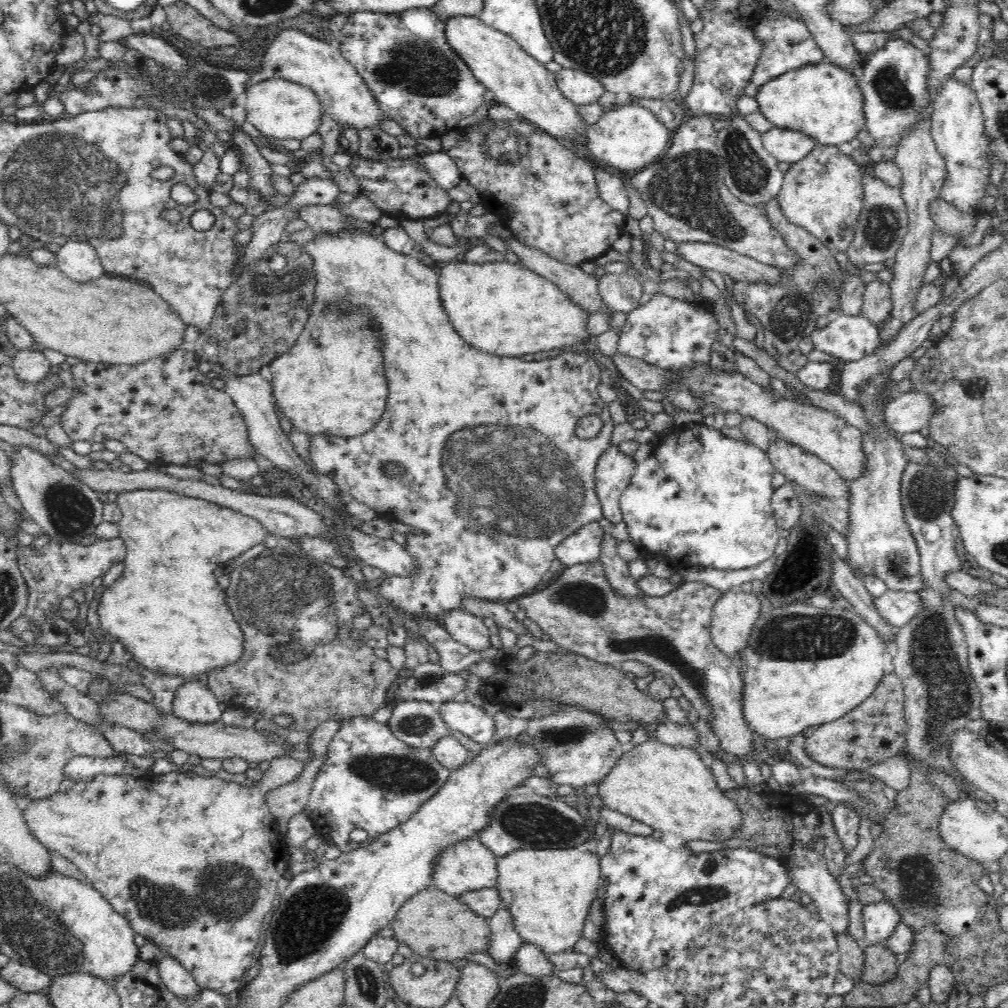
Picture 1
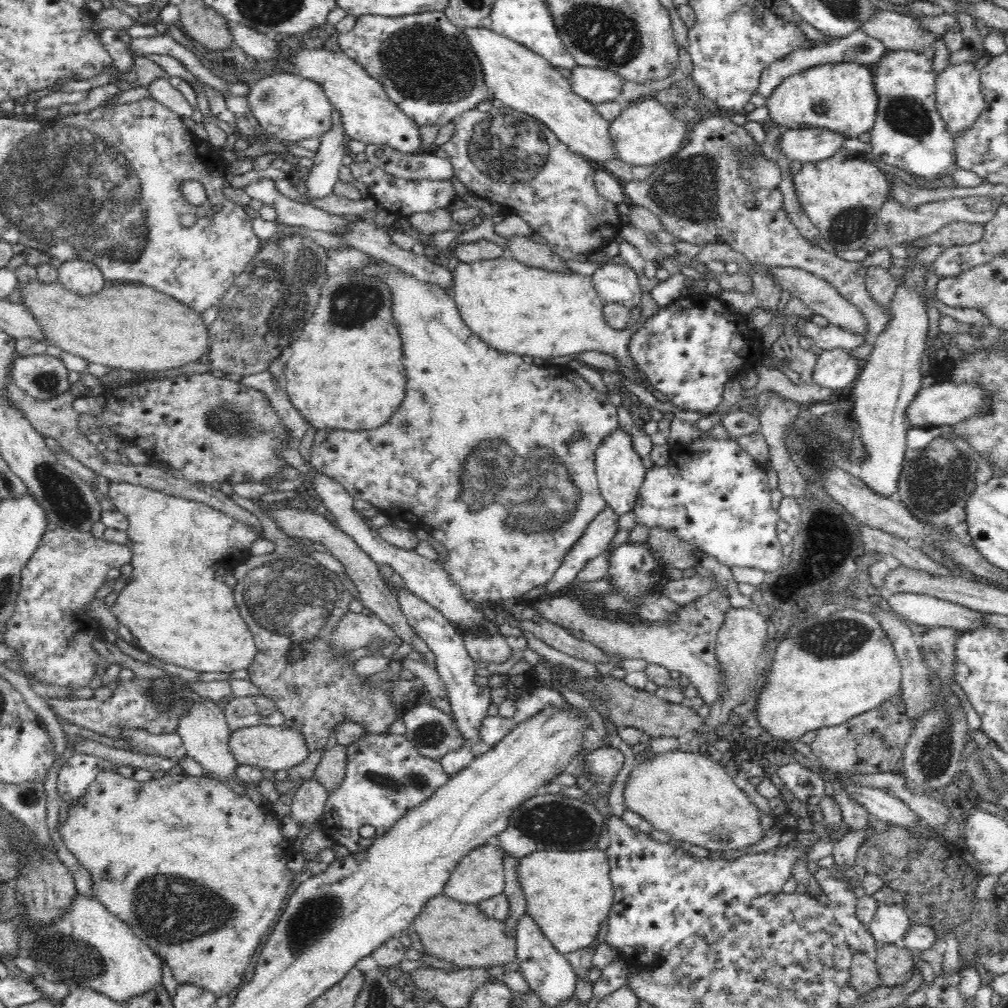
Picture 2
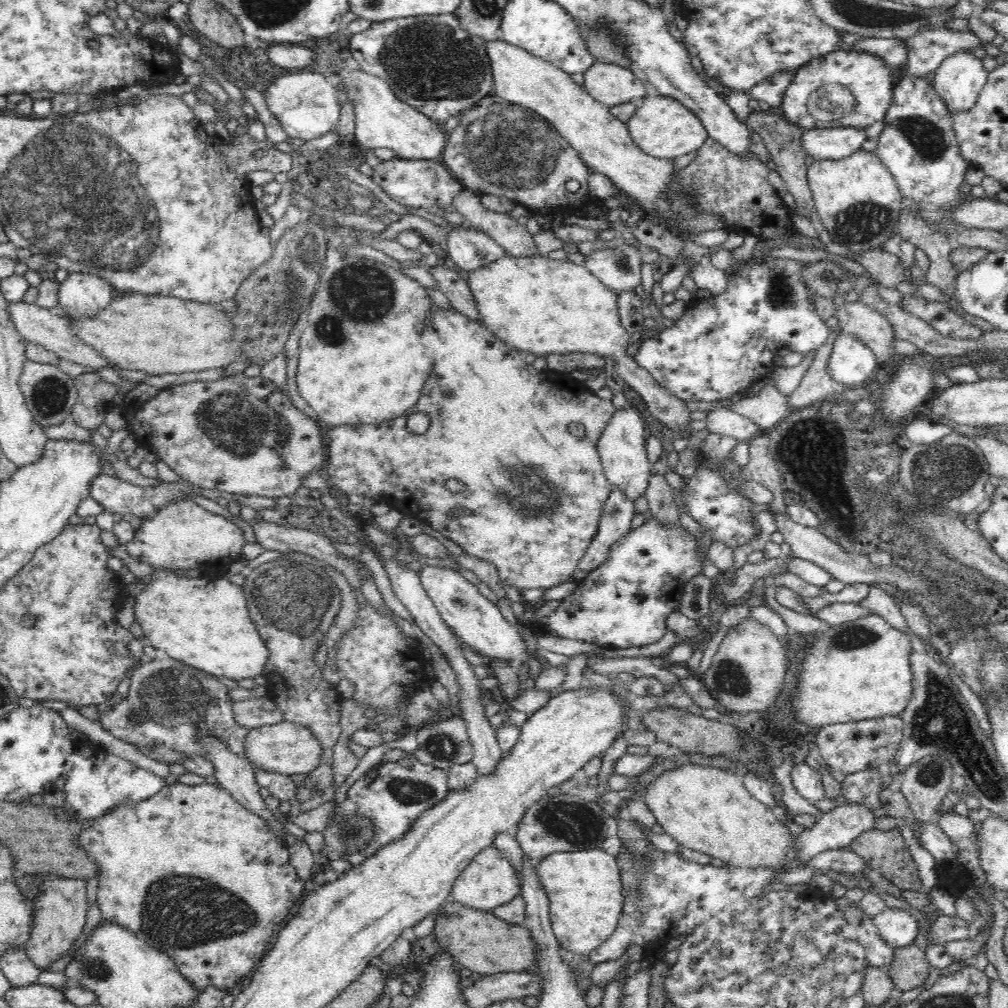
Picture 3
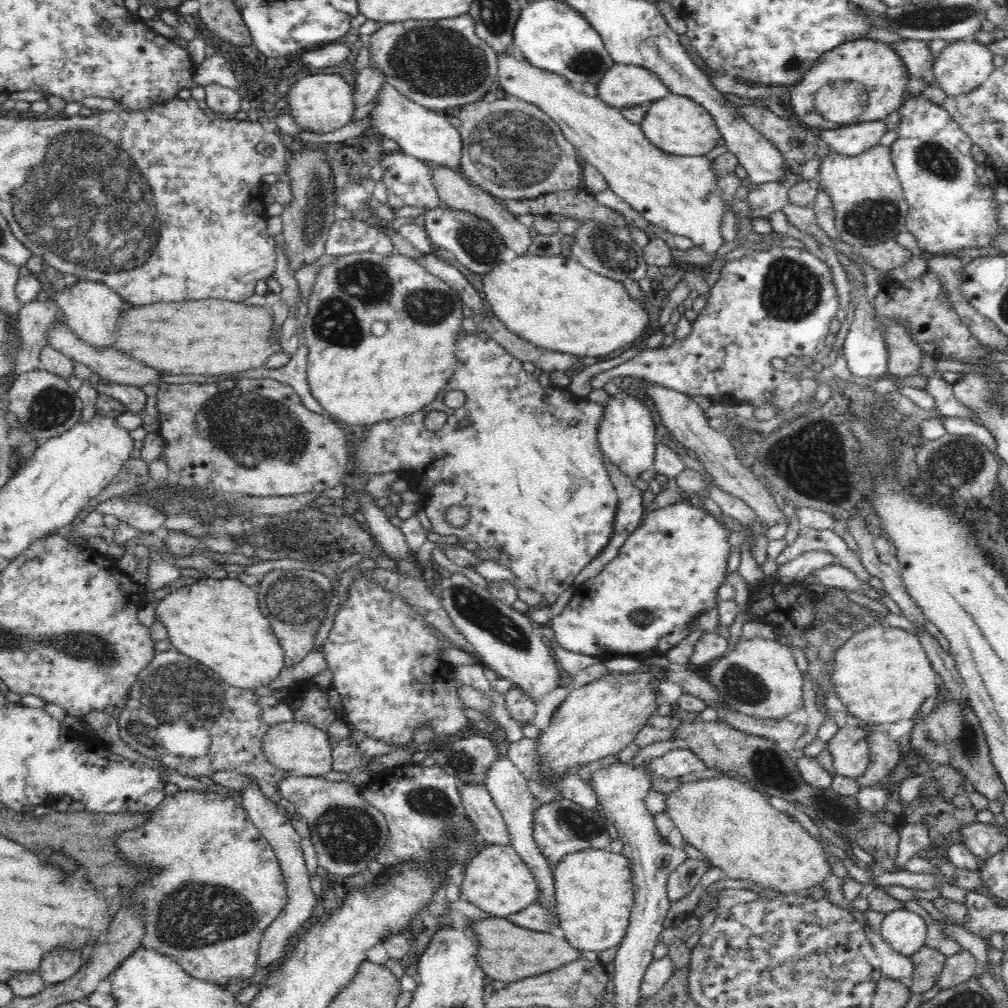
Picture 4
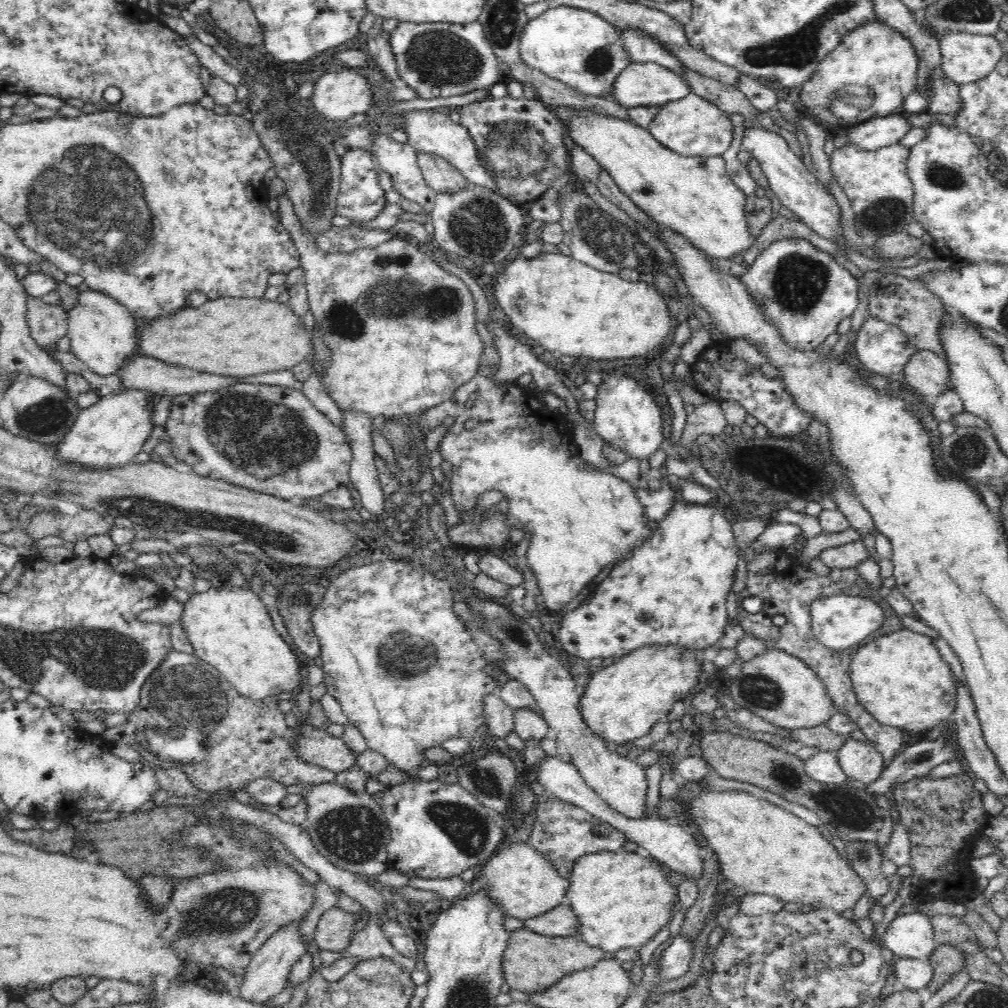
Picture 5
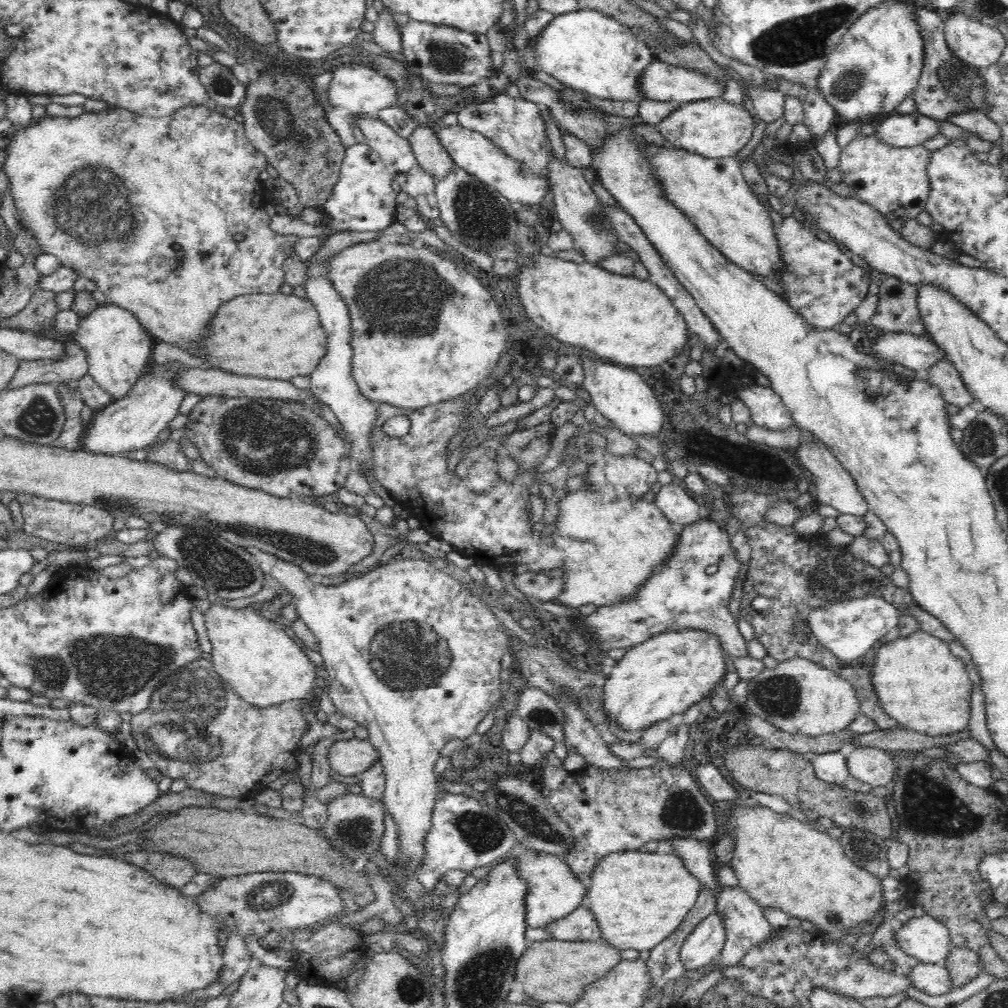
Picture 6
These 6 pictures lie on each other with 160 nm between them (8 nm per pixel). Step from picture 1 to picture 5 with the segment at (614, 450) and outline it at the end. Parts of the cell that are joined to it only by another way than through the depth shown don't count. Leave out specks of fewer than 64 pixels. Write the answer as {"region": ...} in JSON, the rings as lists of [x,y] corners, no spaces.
{"region":[[[605,375],[605,382],[597,388],[593,424],[599,438],[610,447],[624,451],[628,459],[636,458],[645,466],[663,441],[662,409],[656,396],[646,392],[634,378]]]}

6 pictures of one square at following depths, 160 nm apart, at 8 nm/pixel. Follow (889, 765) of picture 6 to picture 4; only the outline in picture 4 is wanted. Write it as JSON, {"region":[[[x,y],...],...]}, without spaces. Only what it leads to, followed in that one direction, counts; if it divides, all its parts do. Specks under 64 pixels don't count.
{"region":[[[850,723],[839,728],[836,734],[826,741],[836,774],[853,779],[864,774],[870,760],[868,736],[868,729]]]}

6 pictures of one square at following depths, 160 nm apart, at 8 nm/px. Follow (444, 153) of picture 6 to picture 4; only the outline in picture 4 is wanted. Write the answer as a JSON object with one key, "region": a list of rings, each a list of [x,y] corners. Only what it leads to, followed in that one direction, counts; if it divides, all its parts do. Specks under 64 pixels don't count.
{"region":[[[424,160],[424,163],[428,163],[432,167],[432,183],[438,191],[438,196],[442,200],[443,204],[454,210],[462,210],[469,212],[486,222],[489,222],[501,236],[501,239],[510,250],[514,250],[517,256],[522,256],[528,253],[528,248],[532,242],[530,237],[530,229],[520,221],[515,214],[512,214],[503,204],[497,201],[497,197],[492,196],[489,192],[482,190],[478,185],[472,184],[467,181],[467,178],[460,174],[459,170],[452,169],[448,166],[436,164]]]}

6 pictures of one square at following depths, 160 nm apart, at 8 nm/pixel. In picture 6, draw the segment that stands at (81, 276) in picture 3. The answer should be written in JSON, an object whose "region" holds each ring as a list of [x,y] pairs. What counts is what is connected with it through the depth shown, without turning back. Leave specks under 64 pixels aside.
{"region":[[[114,303],[100,304],[92,314],[80,319],[72,338],[88,357],[89,376],[113,399],[121,399],[149,370],[155,340],[142,328],[134,314]]]}

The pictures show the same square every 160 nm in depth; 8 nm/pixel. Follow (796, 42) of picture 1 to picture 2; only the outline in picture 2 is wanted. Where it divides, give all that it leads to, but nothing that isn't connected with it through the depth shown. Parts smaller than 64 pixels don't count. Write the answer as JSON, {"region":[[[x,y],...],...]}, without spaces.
{"region":[[[854,31],[852,34],[840,39],[832,39],[827,42],[811,40],[809,45],[796,47],[792,52],[781,59],[776,59],[771,65],[761,72],[757,92],[768,100],[772,91],[785,79],[793,74],[798,74],[812,66],[828,64],[830,62],[855,62],[856,64],[875,65],[884,54],[887,48],[876,38],[872,38],[865,31]]]}

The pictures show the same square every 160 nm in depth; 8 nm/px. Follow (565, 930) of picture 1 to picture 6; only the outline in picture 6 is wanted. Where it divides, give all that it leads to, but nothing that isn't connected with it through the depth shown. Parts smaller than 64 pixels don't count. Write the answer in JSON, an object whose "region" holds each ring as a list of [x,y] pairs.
{"region":[[[641,849],[612,853],[602,858],[592,872],[585,899],[590,900],[589,909],[594,919],[598,921],[602,940],[618,950],[634,948],[641,951],[653,949],[680,927],[690,908],[694,906],[701,889],[698,879],[684,867],[684,861],[680,857],[672,854],[649,853]]]}

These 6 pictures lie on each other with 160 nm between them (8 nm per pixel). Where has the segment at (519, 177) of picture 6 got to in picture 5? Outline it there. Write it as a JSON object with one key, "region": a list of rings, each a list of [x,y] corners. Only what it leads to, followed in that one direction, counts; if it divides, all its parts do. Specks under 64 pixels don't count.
{"region":[[[433,109],[410,110],[403,117],[403,129],[407,134],[407,143],[418,152],[424,154],[435,154],[447,160],[452,166],[459,170],[471,185],[485,187],[495,190],[495,182],[492,175],[484,170],[483,162],[478,158],[476,145],[468,130],[461,123],[452,122],[446,111],[434,111]]]}

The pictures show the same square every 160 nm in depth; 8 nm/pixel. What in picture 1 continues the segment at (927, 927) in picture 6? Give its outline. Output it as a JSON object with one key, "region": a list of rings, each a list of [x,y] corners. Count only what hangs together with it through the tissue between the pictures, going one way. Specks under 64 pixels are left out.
{"region":[[[884,900],[864,905],[861,915],[864,919],[865,937],[874,944],[884,944],[896,926],[902,923],[900,913]]]}

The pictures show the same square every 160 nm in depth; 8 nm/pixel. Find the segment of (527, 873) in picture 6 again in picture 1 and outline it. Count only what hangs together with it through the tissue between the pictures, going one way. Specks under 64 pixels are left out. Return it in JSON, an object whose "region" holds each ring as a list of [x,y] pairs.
{"region":[[[475,836],[462,839],[456,846],[448,846],[442,850],[434,862],[432,882],[442,892],[457,897],[468,891],[494,887],[498,878],[498,859],[488,848]]]}

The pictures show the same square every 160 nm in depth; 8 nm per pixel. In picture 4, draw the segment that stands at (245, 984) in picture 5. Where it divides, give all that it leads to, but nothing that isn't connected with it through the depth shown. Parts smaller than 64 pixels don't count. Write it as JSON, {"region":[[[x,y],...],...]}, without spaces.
{"region":[[[257,782],[248,783],[246,790],[241,792],[241,794],[242,805],[244,805],[246,813],[250,816],[253,824],[266,837],[266,841],[268,841],[270,847],[277,855],[287,888],[287,903],[284,905],[284,910],[268,926],[268,929],[264,931],[262,940],[260,941],[260,948],[258,948],[260,958],[258,958],[258,966],[256,966],[256,975],[262,976],[268,973],[271,964],[282,962],[285,954],[288,954],[288,950],[284,946],[288,946],[290,938],[304,926],[305,922],[311,922],[314,919],[317,899],[310,887],[310,875],[308,874],[306,860],[304,860],[301,848],[301,841],[303,839],[297,834],[290,817],[283,813],[278,805],[270,801],[269,797],[263,794]]]}

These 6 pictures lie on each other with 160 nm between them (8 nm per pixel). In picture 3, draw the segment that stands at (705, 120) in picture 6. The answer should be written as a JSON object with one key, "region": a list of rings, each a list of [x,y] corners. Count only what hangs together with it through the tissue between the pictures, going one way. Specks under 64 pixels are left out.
{"region":[[[646,96],[625,122],[632,140],[646,153],[659,159],[676,158],[698,150],[709,137],[700,119],[679,101],[668,96]]]}

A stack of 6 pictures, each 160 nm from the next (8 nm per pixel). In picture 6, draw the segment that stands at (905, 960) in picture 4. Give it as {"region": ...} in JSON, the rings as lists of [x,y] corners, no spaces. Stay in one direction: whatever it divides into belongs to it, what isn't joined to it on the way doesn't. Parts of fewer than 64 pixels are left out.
{"region":[[[945,961],[917,963],[907,977],[916,989],[930,995],[946,994],[953,988]]]}

